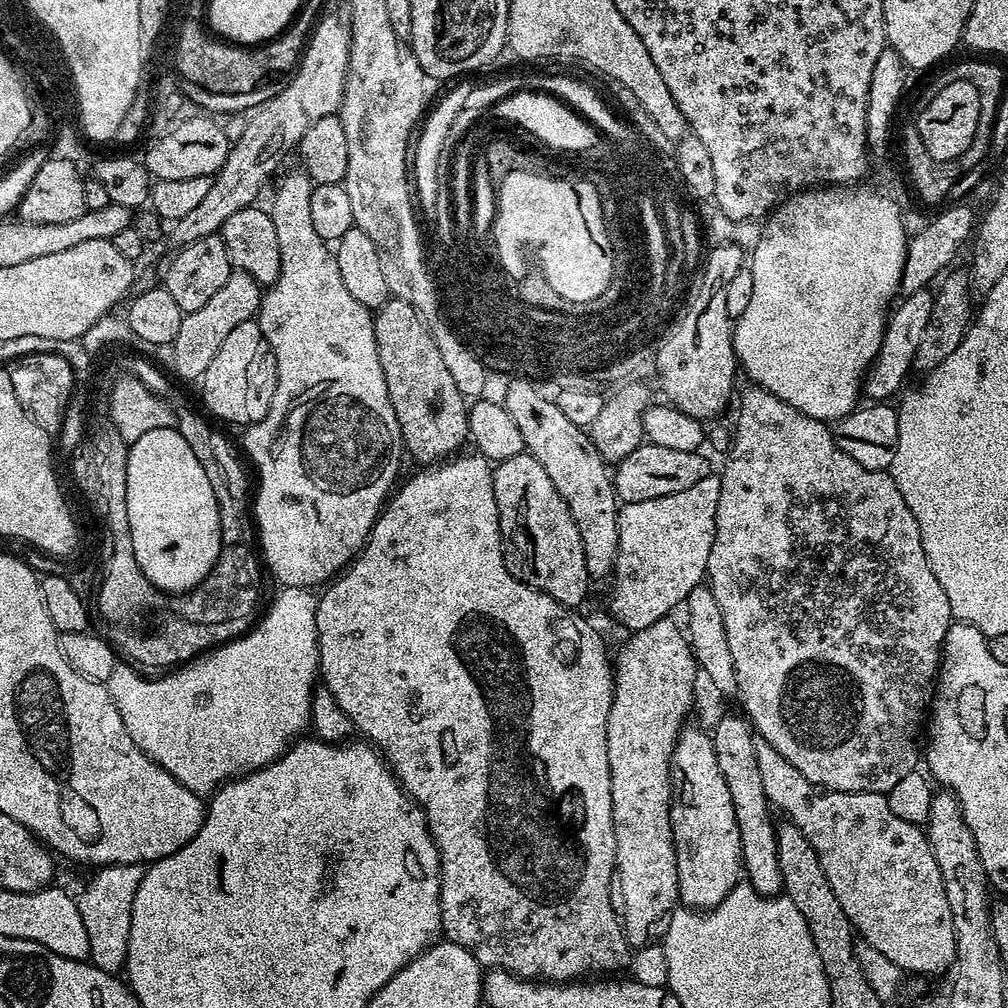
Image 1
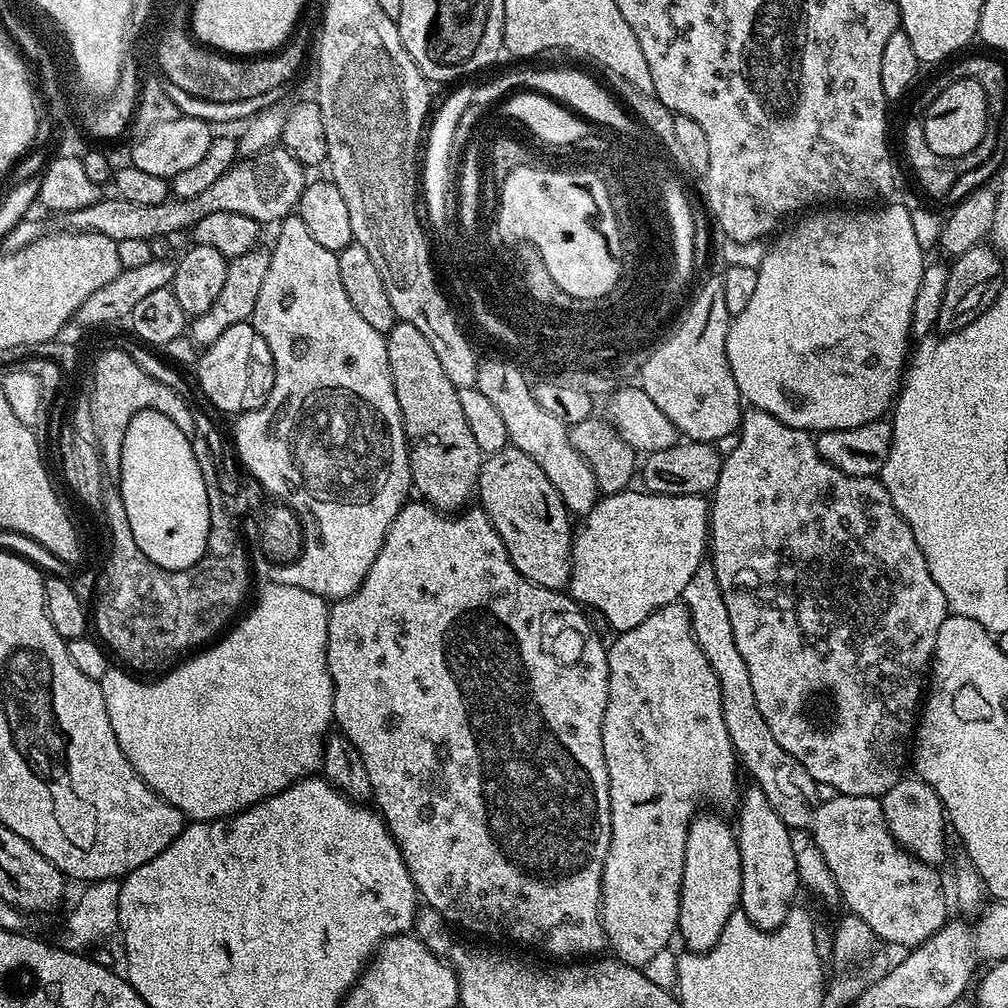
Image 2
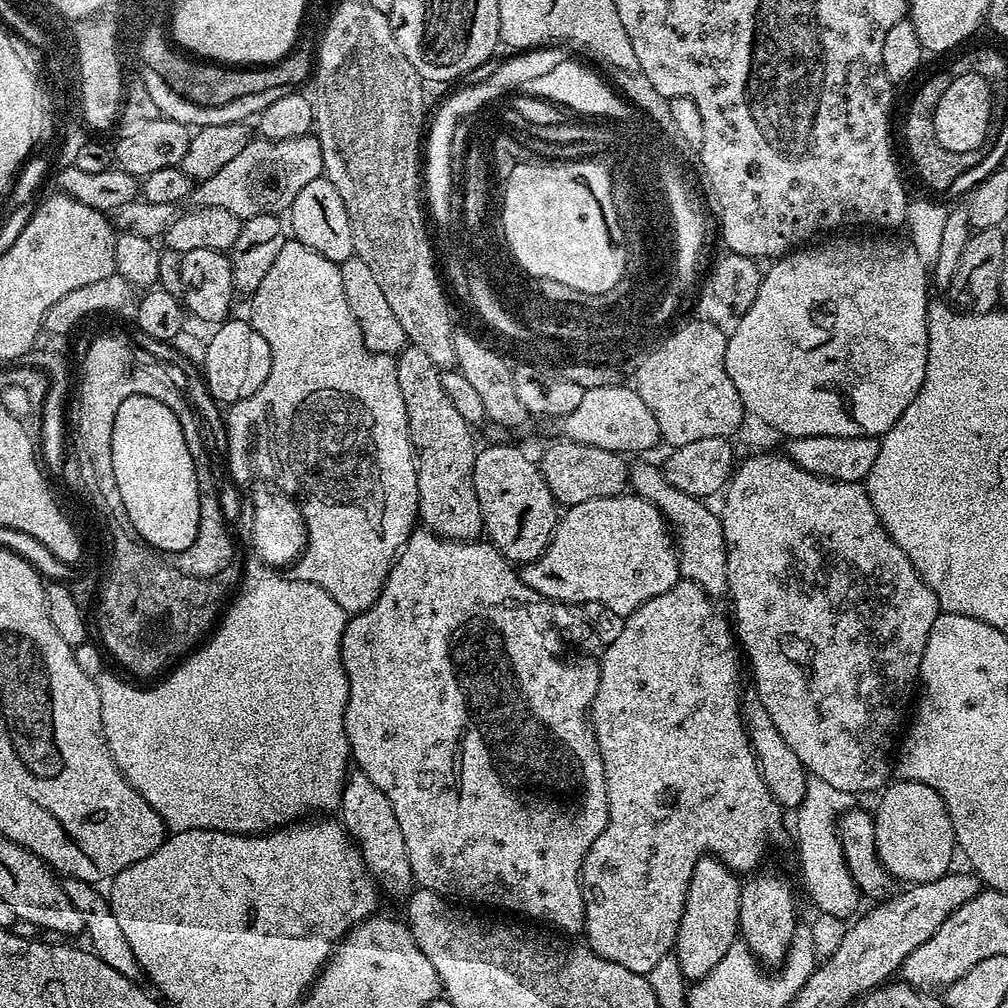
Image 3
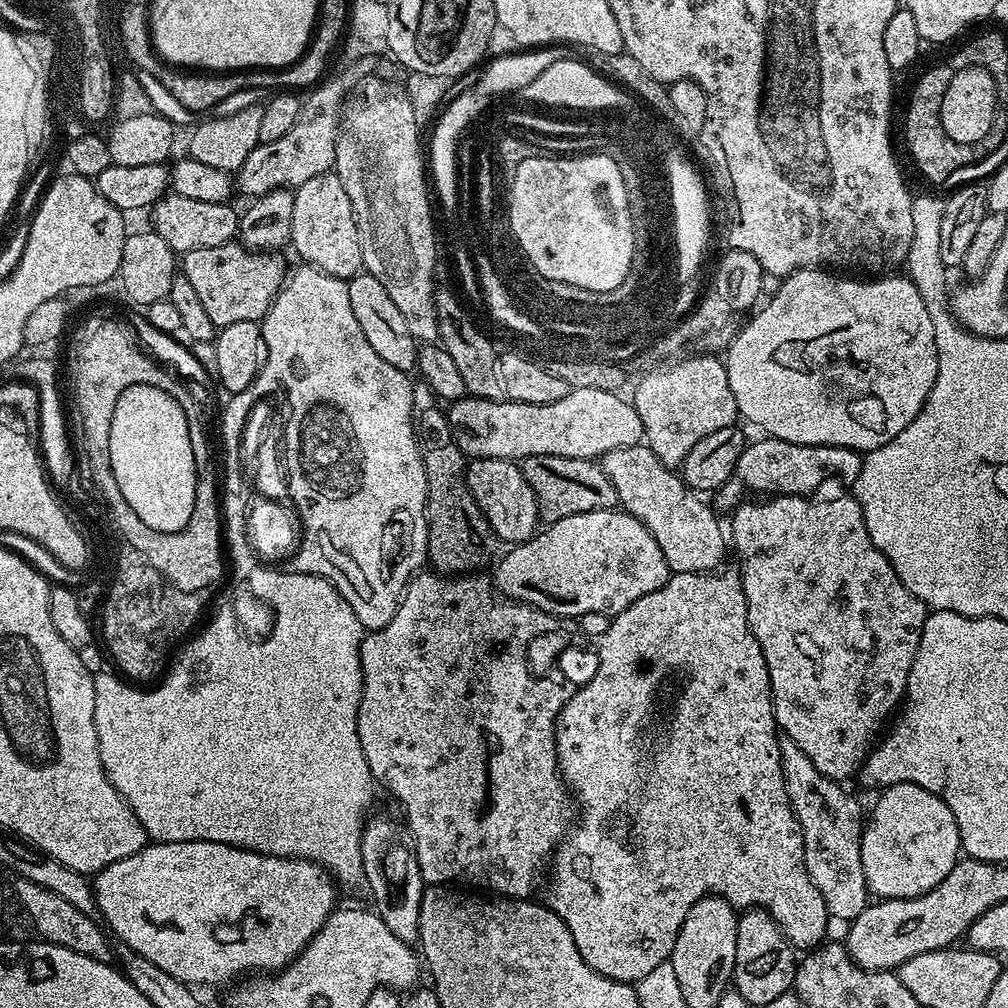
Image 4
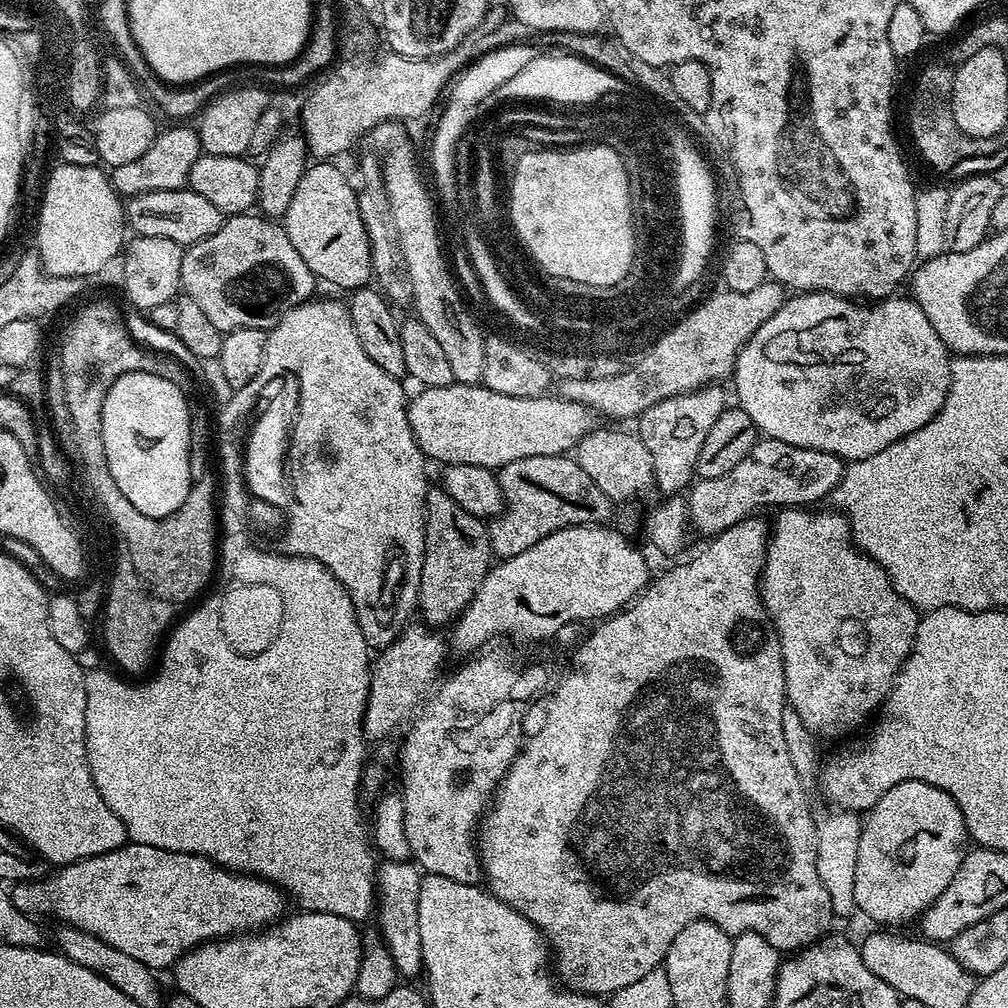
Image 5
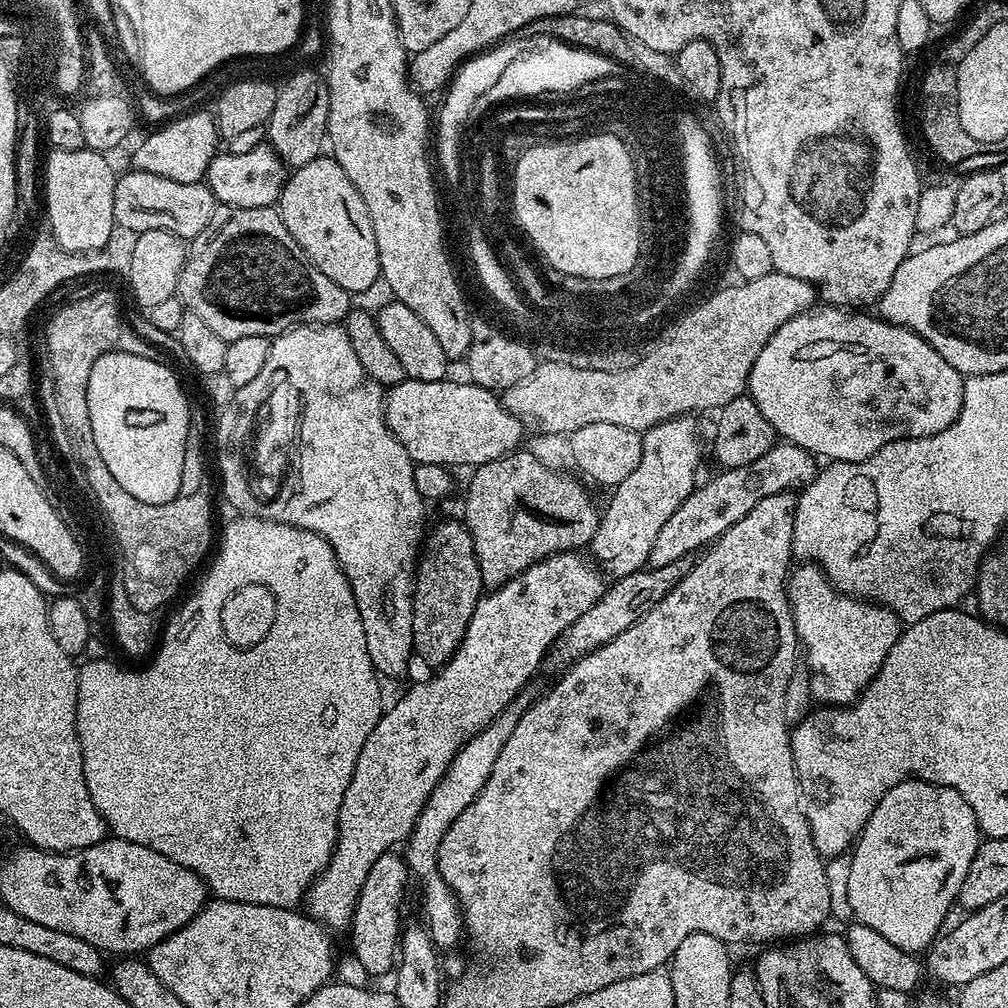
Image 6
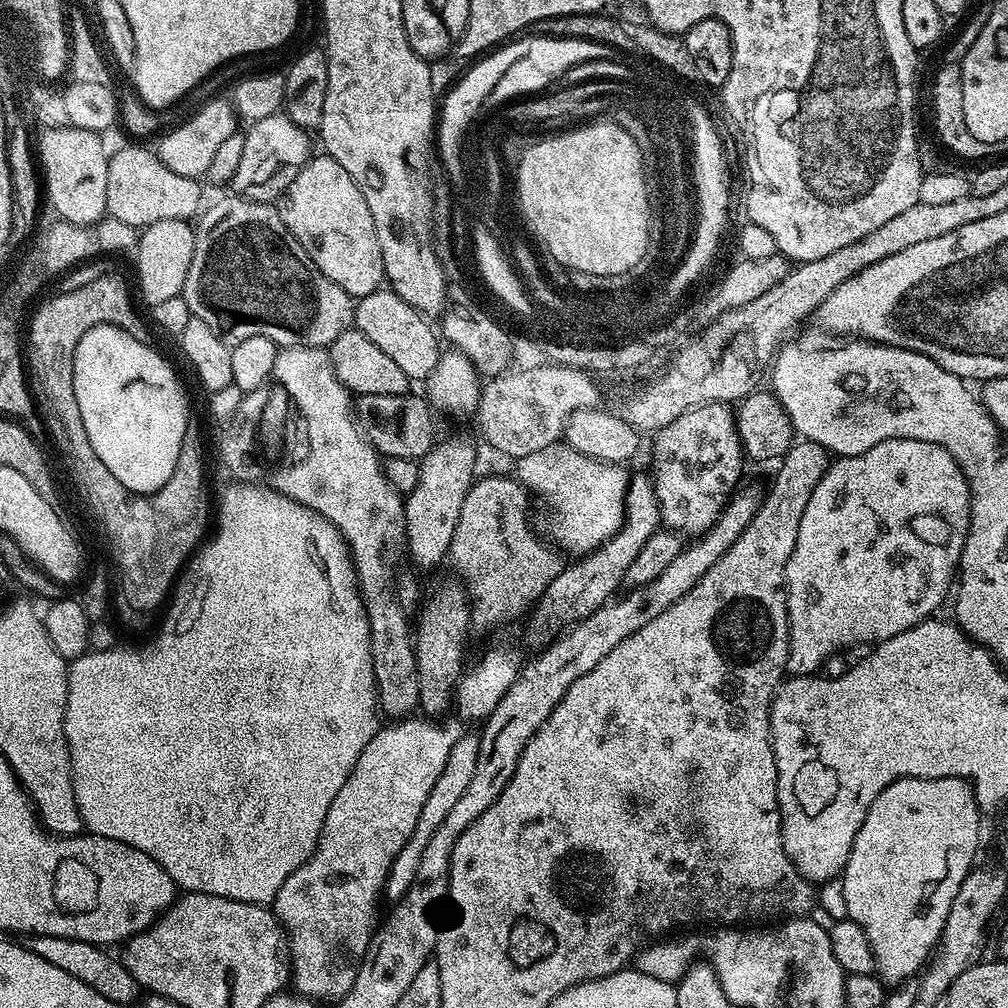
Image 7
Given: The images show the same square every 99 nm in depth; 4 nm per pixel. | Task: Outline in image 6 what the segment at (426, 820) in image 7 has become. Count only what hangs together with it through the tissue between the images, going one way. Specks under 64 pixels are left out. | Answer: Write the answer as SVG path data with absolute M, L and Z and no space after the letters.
M395 851L384 852L371 866L362 890L359 891L348 934L357 962L374 976L389 975L395 967L402 935L400 912L408 880L410 881L410 869L403 857Z

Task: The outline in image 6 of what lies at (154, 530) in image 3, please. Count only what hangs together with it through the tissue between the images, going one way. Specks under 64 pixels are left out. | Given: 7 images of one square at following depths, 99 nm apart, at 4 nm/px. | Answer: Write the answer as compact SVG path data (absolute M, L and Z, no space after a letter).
M109 350L98 358L98 362L90 370L90 391L88 401L92 405L92 416L95 418L94 426L97 433L97 443L100 443L104 452L105 460L110 461L113 473L128 488L128 492L136 492L136 497L146 500L148 503L162 504L170 502L180 495L182 486L182 462L186 454L187 434L190 427L188 420L188 396L184 393L184 388L180 385L180 380L162 362L163 359L142 358L138 354L130 354L123 350Z

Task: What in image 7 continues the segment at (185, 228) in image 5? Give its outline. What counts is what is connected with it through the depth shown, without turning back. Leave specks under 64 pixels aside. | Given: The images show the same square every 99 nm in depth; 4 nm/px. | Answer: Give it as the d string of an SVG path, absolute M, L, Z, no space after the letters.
M151 147L120 148L111 153L108 161L107 215L118 222L126 222L126 226L137 230L148 228L154 222L191 221L202 208L200 183L197 177L174 174L174 170L161 162Z

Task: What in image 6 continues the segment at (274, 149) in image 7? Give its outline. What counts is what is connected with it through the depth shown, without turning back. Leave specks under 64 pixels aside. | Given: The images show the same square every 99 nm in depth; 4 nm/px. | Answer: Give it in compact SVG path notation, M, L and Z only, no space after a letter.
M267 143L260 144L246 154L218 154L210 162L206 183L212 197L229 208L270 208L280 199L284 188L286 165Z

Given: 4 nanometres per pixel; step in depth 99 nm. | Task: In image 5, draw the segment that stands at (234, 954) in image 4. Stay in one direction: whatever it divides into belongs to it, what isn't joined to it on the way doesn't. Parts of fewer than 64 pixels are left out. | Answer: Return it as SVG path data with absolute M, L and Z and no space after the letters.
M126 842L118 850L76 860L57 867L55 872L56 876L48 874L17 883L10 892L14 906L37 917L57 916L65 925L102 938L102 942L114 946L114 950L122 950L122 954L138 958L138 962L153 970L171 969L191 948L209 940L263 930L277 923L286 912L285 893L270 881L243 872L232 872L205 856L167 852L158 846Z

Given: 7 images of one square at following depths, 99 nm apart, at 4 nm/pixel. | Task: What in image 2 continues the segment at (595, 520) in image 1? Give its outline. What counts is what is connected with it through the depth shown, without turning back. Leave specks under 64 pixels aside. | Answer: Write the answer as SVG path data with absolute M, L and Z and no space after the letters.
M485 358L480 361L477 366L475 388L482 390L482 394L486 394L489 402L498 409L500 417L506 425L509 445L522 450L522 454L534 458L534 462L538 462L538 466L542 466L542 474L546 474L546 478L550 478L550 486L554 486L554 490L558 490L569 513L573 517L583 518L600 499L602 493L596 485L594 470L590 470L590 462L578 450L574 450L574 446L570 442L569 425L564 424L562 418L554 418L554 414L550 414L544 407L538 406L538 398L534 398L532 384L523 370L513 371L512 368L504 367L501 361Z

